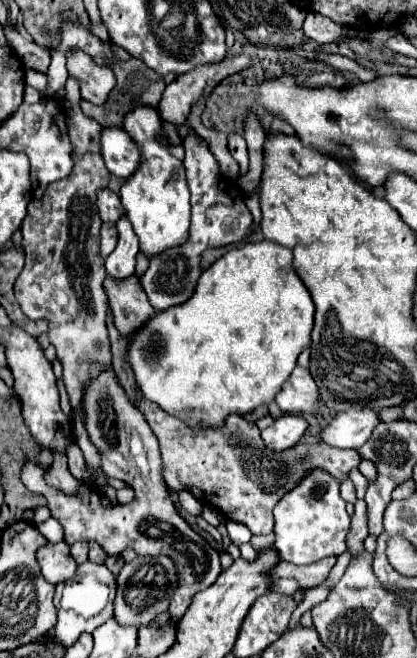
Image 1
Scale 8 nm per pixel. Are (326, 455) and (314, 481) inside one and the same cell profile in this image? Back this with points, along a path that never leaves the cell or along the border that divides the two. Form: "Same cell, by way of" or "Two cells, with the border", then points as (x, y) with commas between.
Two cells, with the border (274, 532), (274, 507), (286, 493), (297, 487), (298, 483), (311, 470), (315, 468), (328, 470), (329, 474), (337, 478), (340, 483)

